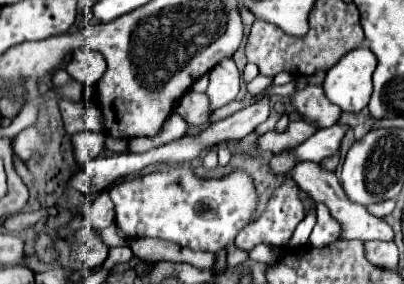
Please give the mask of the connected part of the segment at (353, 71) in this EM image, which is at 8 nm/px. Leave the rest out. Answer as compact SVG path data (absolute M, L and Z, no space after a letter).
M357 47L357 49L349 51L349 55L345 55L345 59L341 59L341 63L337 63L337 67L331 67L325 75L323 89L325 89L327 99L331 103L339 105L343 111L357 113L363 107L367 107L371 91L373 91L371 75L375 71L375 65L377 65L377 59L369 47Z

